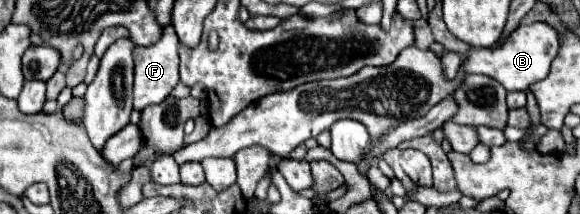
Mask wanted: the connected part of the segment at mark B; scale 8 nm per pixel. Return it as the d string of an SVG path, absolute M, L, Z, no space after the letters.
M532 23L520 25L508 41L492 49L470 49L466 55L466 73L482 73L496 79L508 91L526 91L530 85L542 81L550 73L550 63L560 49L560 35L552 25Z

